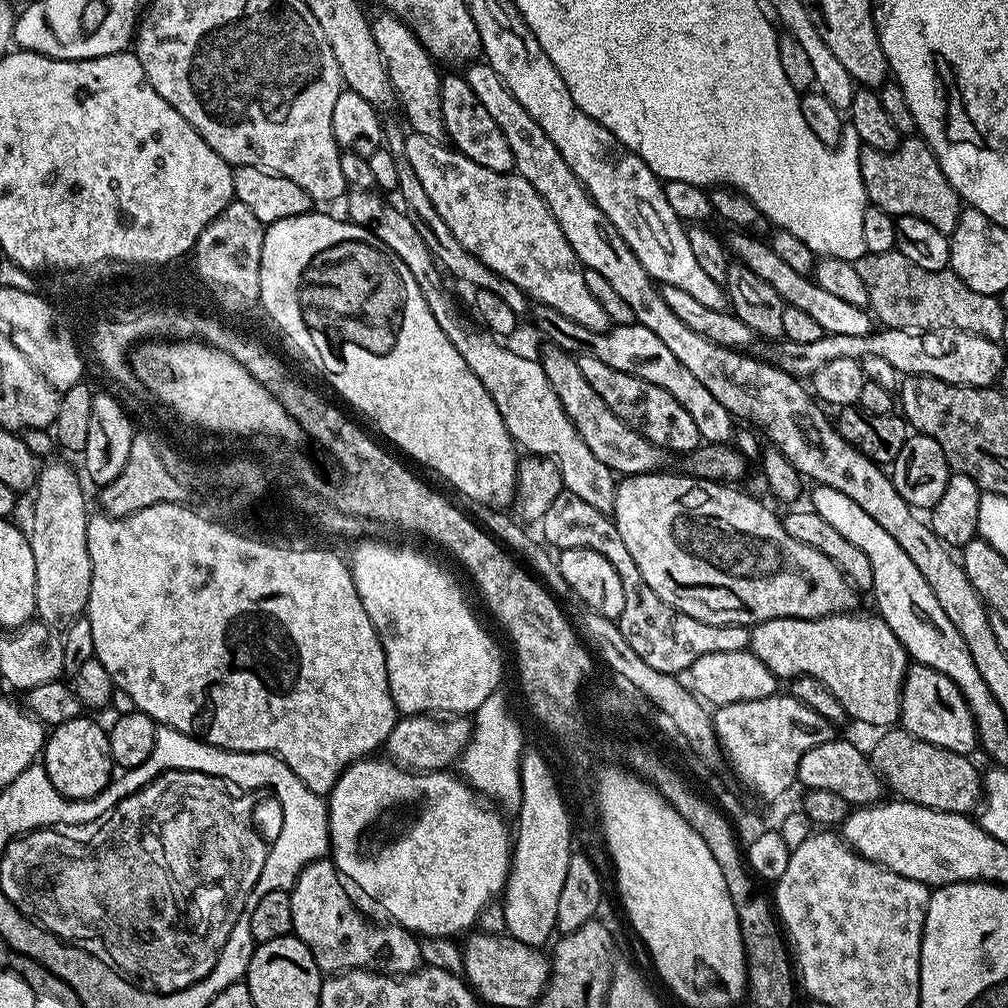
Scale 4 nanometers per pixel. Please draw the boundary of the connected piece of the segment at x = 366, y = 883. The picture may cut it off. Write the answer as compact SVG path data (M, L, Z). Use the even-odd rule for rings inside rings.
M365 758L357 760L338 778L327 797L328 806L328 839L330 841L330 859L336 865L336 871L345 881L357 884L376 904L381 904L389 912L391 919L417 937L449 937L456 938L459 932L467 933L480 919L480 913L493 903L492 900L501 895L508 883L508 866L512 863L513 837L510 835L510 824L503 820L497 809L471 783L451 776L451 771L443 772L408 772L392 763L387 758Z

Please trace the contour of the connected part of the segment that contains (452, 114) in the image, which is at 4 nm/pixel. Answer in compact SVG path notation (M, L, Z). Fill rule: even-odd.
M445 75L440 81L440 97L444 135L450 141L451 147L466 158L470 158L470 162L478 162L478 166L486 166L486 170L510 172L515 169L514 154L510 150L510 142L506 142L506 134L498 130L498 122L490 118L486 106L482 106L478 94L470 90L463 75Z

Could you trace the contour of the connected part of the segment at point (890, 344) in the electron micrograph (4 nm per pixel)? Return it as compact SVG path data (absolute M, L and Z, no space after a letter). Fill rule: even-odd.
M884 328L874 330L869 336L854 334L824 335L818 342L790 342L781 339L773 343L771 363L797 378L810 378L818 366L834 362L834 358L854 358L861 361L866 355L880 355L890 362L900 374L913 376L933 376L951 384L965 388L986 388L1000 379L1000 371L1005 368L1004 352L995 340L987 340L969 332L910 332L907 328Z

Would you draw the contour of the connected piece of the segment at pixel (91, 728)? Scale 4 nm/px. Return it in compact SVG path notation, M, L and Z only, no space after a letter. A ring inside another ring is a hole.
M81 714L70 722L55 725L47 733L42 753L42 763L50 782L62 795L71 800L94 798L113 779L114 765L105 725L95 724Z

